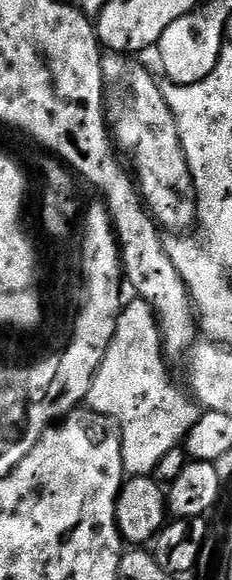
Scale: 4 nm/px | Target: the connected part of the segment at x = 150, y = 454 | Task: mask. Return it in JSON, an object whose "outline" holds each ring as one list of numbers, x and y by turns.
{"outline":[[128,301,119,313,117,332,109,344,109,352,105,352,105,360,101,360,101,368,97,368,85,402,95,413,103,414,115,423,119,438,123,441,124,471,131,476,151,476,169,452,184,445,193,424,197,424,201,407,182,385,179,387,171,379,171,374,167,371,169,362,163,353,163,339,159,333,159,319,155,311,148,302,134,301]]}

